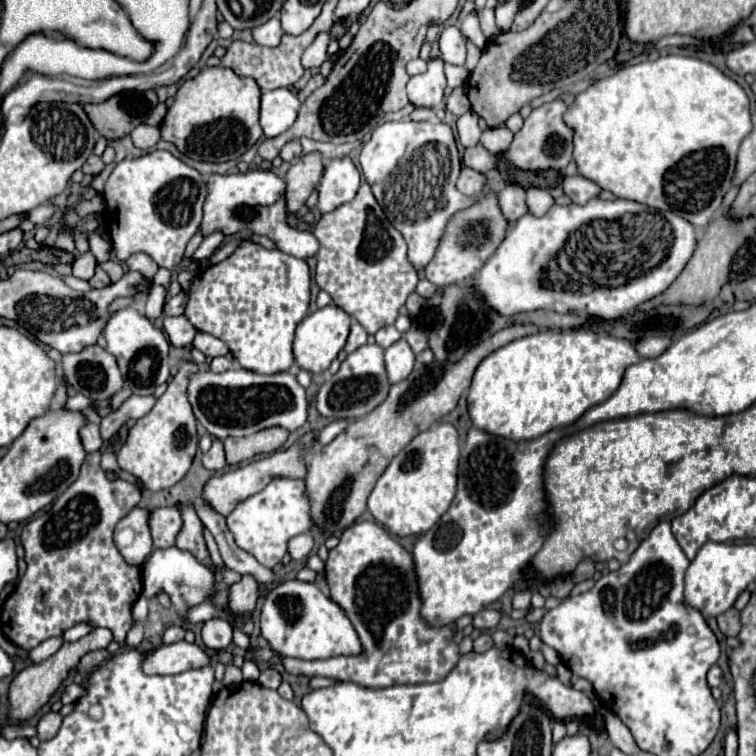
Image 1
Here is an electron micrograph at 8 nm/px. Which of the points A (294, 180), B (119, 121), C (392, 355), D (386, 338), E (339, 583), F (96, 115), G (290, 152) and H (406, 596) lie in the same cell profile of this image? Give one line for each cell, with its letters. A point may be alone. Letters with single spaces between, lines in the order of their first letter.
A
B F
C
D
E H
G

